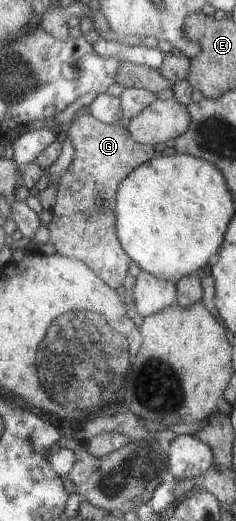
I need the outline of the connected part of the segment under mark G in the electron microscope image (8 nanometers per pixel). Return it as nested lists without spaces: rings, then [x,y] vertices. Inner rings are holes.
[[[82,111],[68,123],[61,131],[61,138],[67,138],[73,146],[73,155],[69,167],[56,185],[55,197],[51,206],[51,219],[46,225],[50,236],[48,241],[60,256],[82,261],[101,281],[115,289],[122,283],[130,262],[116,238],[113,215],[113,197],[117,186],[124,177],[143,162],[155,156],[152,146],[137,143],[124,127],[117,124],[104,124],[93,119],[91,115]]]

